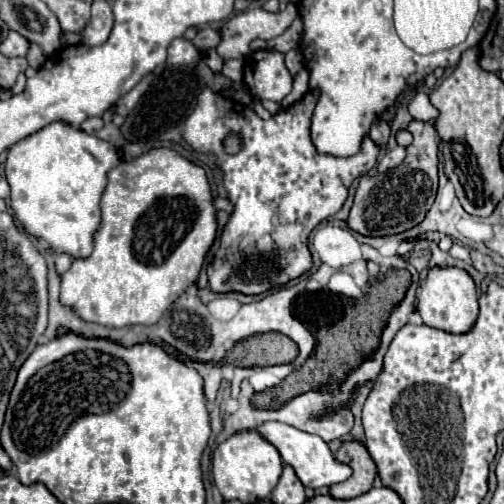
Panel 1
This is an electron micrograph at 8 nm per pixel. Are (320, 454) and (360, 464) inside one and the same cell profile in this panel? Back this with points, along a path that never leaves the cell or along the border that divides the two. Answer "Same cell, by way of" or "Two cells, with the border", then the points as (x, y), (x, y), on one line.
Two cells, with the border (327, 491), (329, 486), (334, 486), (348, 480), (352, 474), (351, 467), (348, 464), (337, 462), (335, 457)

